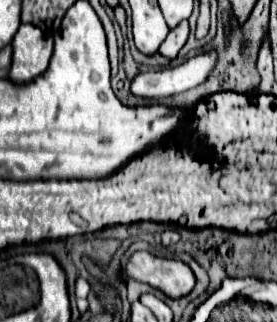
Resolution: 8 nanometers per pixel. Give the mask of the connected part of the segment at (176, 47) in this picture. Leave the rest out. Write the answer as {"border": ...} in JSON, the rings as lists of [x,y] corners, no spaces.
{"border":[[[184,20],[178,28],[170,30],[168,38],[160,46],[160,54],[166,56],[168,60],[174,60],[178,56],[178,52],[182,50],[182,46],[186,44],[186,40],[188,40],[188,22]]]}

